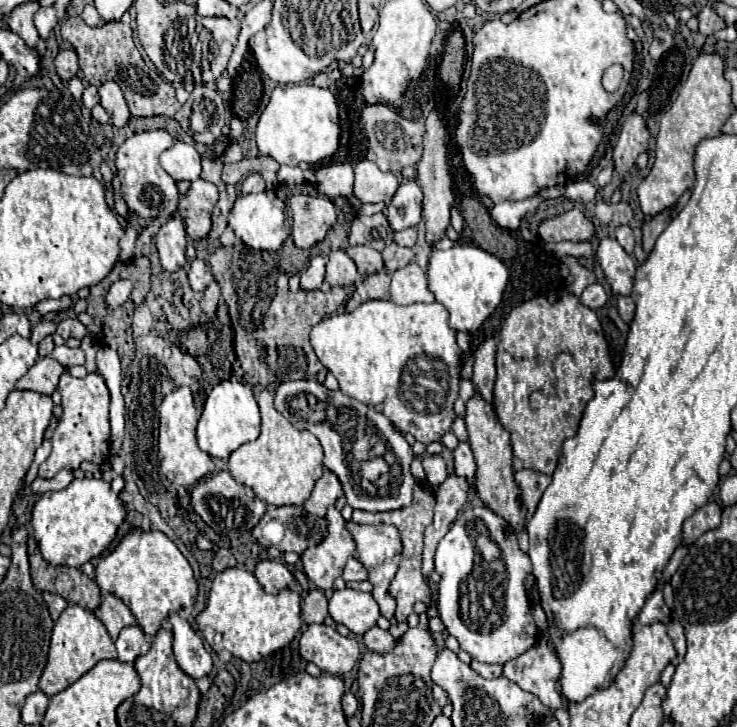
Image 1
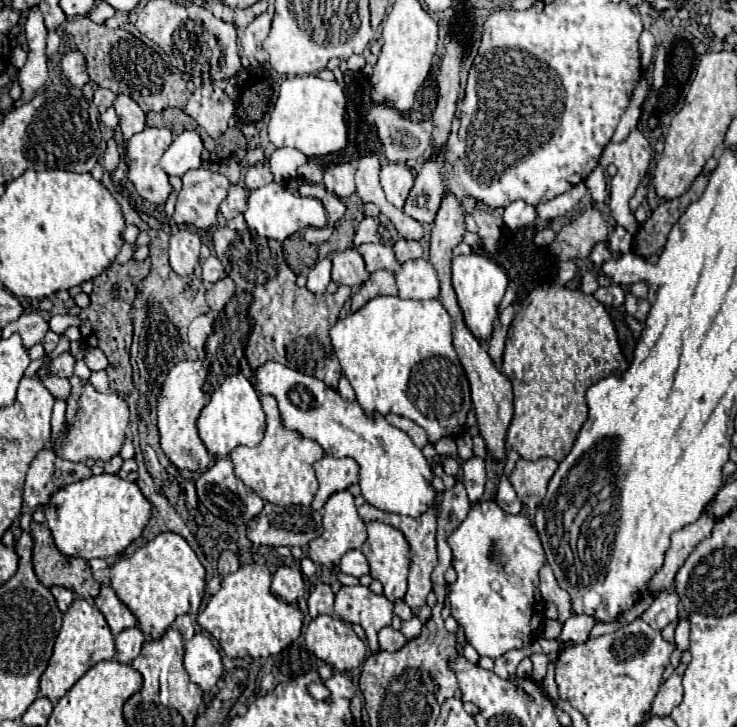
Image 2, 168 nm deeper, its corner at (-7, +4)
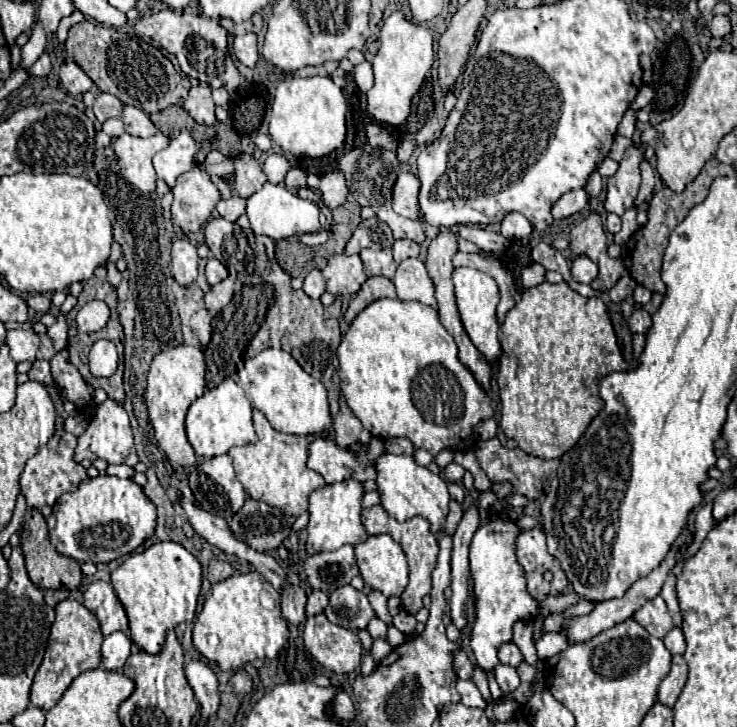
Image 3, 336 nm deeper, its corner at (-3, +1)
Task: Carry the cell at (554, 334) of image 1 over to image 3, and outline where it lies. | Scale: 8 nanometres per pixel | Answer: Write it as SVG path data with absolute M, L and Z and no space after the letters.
M565 281L557 285L541 283L537 287L527 289L521 295L521 301L505 317L499 341L503 349L497 361L497 385L501 401L499 427L503 429L507 439L517 441L521 451L541 459L559 459L579 441L579 437L585 433L587 425L593 421L597 411L601 411L597 383L607 373L629 369L619 351L617 337L603 299L581 297L579 293L571 291Z

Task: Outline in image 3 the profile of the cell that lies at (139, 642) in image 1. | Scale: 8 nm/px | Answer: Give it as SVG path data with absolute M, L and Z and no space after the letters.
M121 631L107 635L103 641L103 647L101 647L101 653L103 653L101 665L109 671L121 671L131 653L131 645L133 645L131 639Z

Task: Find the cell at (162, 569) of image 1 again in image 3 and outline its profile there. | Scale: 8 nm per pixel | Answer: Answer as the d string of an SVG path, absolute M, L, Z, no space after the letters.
M161 541L143 553L131 553L123 565L111 571L111 587L129 617L131 641L147 653L157 653L165 643L167 631L179 623L193 621L201 591L201 565L183 545Z

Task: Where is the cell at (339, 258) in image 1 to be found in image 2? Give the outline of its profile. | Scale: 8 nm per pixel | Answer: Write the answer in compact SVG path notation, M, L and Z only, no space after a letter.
M355 248L335 252L331 256L331 262L333 262L331 280L335 284L347 284L351 288L357 288L369 278L369 272L365 270L365 262L361 260L361 254Z

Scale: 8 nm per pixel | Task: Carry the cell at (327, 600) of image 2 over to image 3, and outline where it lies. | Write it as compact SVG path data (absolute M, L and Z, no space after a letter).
M313 589L311 595L309 595L309 599L307 599L307 617L313 617L317 613L323 613L327 605L329 605L327 593L323 593L319 589Z

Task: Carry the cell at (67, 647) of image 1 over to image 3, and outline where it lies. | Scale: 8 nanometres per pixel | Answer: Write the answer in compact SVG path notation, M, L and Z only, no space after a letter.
M77 599L61 601L55 607L55 623L51 627L43 663L33 679L31 703L45 711L55 707L77 675L89 669L97 669L101 665L101 643L103 643L103 633L99 629L97 617L89 609L85 609Z

